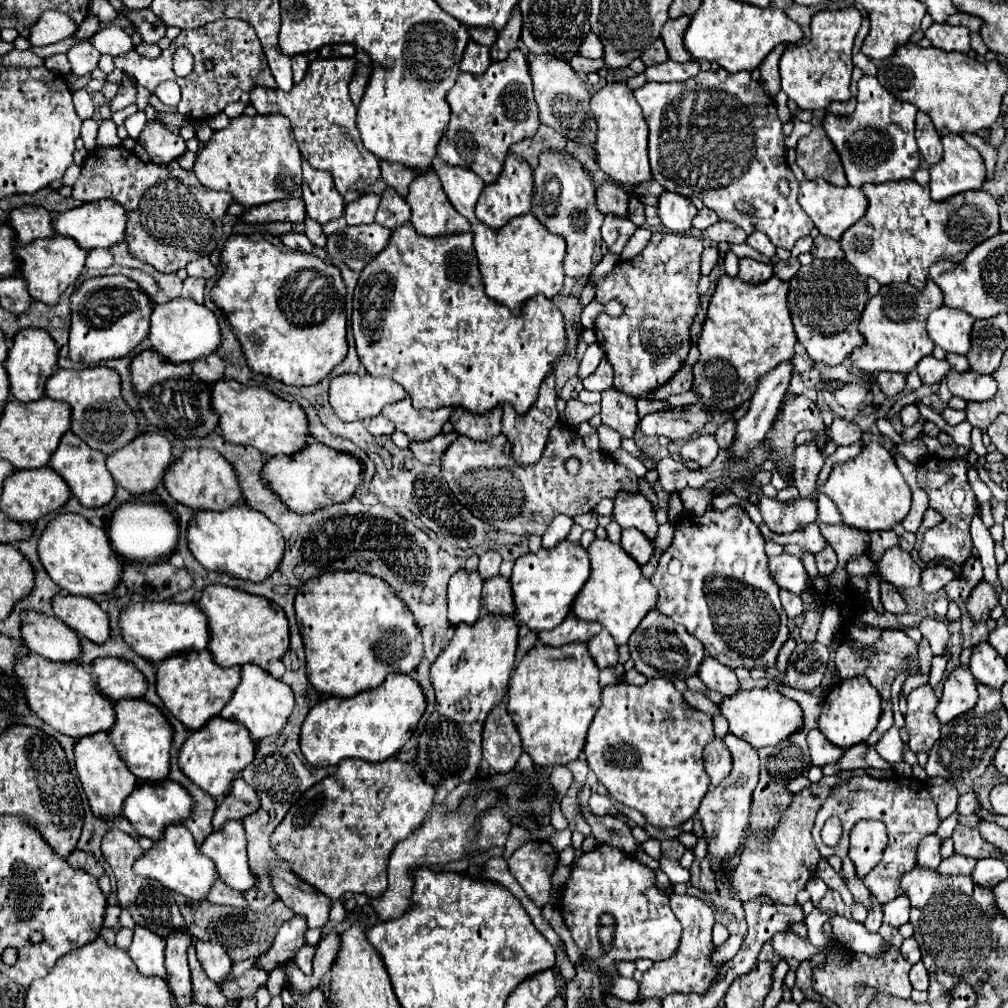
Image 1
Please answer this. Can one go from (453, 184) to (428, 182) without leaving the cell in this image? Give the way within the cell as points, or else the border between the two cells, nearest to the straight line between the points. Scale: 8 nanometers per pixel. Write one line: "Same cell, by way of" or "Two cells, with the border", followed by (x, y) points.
Two cells, with the border (431, 169), (438, 175), (444, 187), (444, 192), (452, 206), (471, 225)

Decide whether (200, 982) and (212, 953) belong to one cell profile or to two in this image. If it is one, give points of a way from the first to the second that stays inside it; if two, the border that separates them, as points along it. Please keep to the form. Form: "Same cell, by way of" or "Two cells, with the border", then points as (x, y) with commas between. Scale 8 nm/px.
Two cells, with the border (193, 943), (195, 945), (198, 960), (200, 961), (200, 964), (202, 965), (204, 972), (206, 972), (208, 978), (212, 980), (213, 983), (219, 985)

